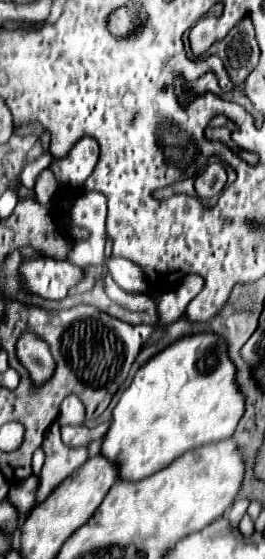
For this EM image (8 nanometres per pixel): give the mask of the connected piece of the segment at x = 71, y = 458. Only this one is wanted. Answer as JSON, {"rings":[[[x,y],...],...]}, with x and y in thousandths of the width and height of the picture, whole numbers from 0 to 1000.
{"rings":[[[215,753],[170,771],[162,807],[170,807],[170,832],[155,839],[155,864],[147,864],[140,900],[155,900],[208,875],[208,868],[223,868],[275,843],[291,843],[332,819],[325,800],[260,803],[230,792],[230,775],[223,775],[223,757]]]}

